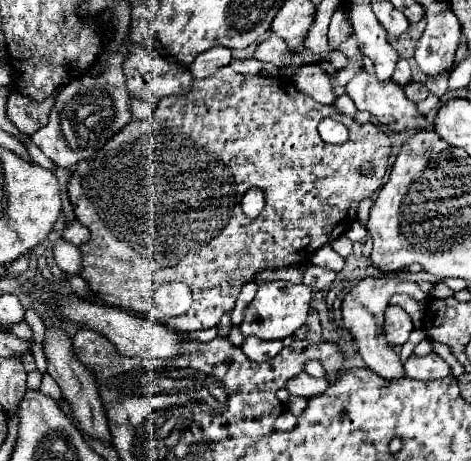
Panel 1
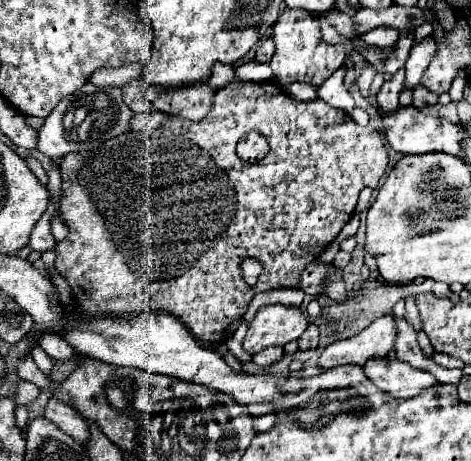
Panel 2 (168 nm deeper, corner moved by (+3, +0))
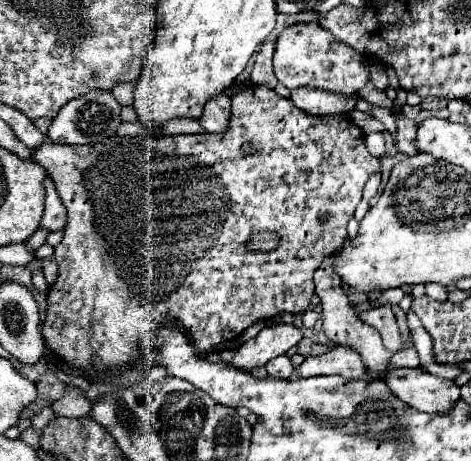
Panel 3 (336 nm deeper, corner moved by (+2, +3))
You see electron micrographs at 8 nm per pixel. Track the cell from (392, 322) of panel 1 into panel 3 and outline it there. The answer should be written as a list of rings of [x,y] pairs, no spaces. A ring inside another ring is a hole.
[[[334,347],[332,351],[320,357],[308,357],[298,369],[296,377],[316,377],[316,375],[342,375],[346,379],[360,379],[366,373],[366,367],[352,349]]]

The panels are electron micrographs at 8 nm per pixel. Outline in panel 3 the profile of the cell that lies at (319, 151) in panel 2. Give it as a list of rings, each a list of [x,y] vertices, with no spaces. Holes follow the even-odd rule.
[[[252,85],[246,87],[246,91],[236,93],[232,97],[232,117],[228,133],[202,133],[202,135],[174,135],[174,137],[162,137],[162,139],[140,139],[140,137],[108,137],[94,145],[64,145],[64,143],[52,143],[44,141],[40,147],[32,151],[32,161],[40,163],[48,177],[54,181],[58,195],[68,209],[68,223],[64,227],[64,239],[56,247],[56,261],[60,267],[60,275],[56,283],[48,291],[48,309],[46,319],[42,323],[42,335],[46,339],[48,349],[60,357],[64,363],[68,363],[74,369],[80,369],[86,377],[96,379],[106,375],[106,369],[112,373],[124,373],[128,367],[132,367],[140,357],[144,357],[150,349],[154,349],[156,331],[168,323],[174,321],[184,333],[190,337],[190,343],[198,353],[208,353],[212,347],[216,347],[222,341],[236,339],[240,333],[244,333],[252,323],[264,321],[270,317],[276,317],[280,313],[304,313],[310,305],[310,297],[314,293],[312,275],[320,267],[320,263],[336,251],[346,239],[346,223],[354,215],[356,205],[362,199],[362,189],[368,177],[376,171],[380,171],[380,159],[372,157],[364,145],[364,133],[360,131],[354,121],[346,119],[344,115],[334,117],[312,117],[306,115],[302,109],[298,109],[290,99],[284,99],[276,95],[268,87]],[[160,141],[174,141],[176,151],[188,151],[186,155],[166,155],[160,153]],[[242,141],[250,141],[252,148],[249,152],[243,152]],[[320,213],[330,213],[328,221],[320,221]],[[256,231],[274,231],[280,237],[280,245],[276,251],[270,253],[250,253],[246,249],[246,241]]]

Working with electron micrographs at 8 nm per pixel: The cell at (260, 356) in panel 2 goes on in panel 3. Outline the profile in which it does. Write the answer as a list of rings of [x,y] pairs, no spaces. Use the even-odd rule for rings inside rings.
[[[282,355],[282,359],[274,359],[272,363],[268,363],[268,375],[274,379],[290,379],[294,367],[290,363],[290,359],[286,355]]]

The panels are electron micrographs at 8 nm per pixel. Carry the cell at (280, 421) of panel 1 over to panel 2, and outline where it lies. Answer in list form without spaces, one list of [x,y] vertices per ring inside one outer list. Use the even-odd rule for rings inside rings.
[[[265,414],[265,416],[259,416],[253,424],[255,432],[265,432],[265,430],[271,430],[277,422],[277,414]]]

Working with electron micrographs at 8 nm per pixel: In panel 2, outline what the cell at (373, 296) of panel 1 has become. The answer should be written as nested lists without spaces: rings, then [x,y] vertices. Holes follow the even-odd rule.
[[[371,358],[363,370],[379,390],[389,392],[395,398],[413,398],[423,388],[437,384],[431,374],[415,370],[401,360],[391,362],[389,358]]]

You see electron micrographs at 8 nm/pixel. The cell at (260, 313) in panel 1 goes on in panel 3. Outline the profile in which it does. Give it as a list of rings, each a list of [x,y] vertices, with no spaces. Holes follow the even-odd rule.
[[[294,325],[264,327],[254,339],[244,343],[230,363],[238,371],[250,373],[254,367],[264,367],[268,361],[284,355],[302,339],[302,331]]]

